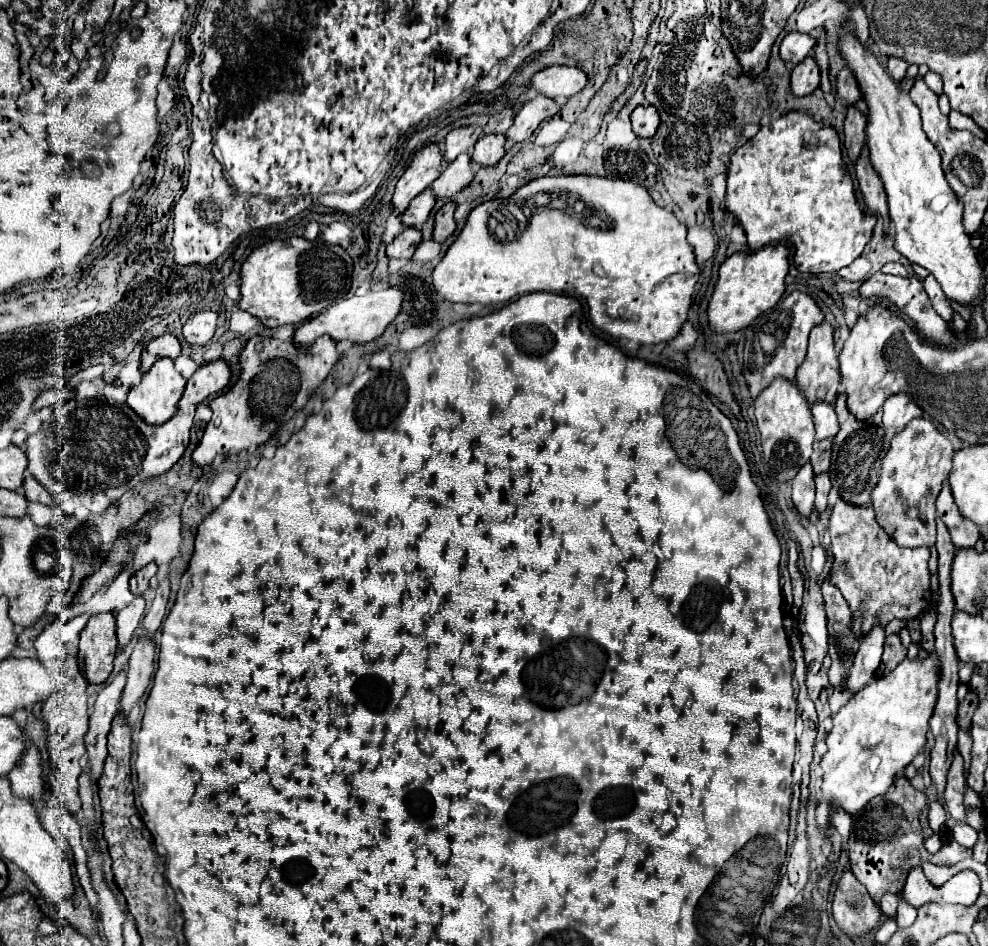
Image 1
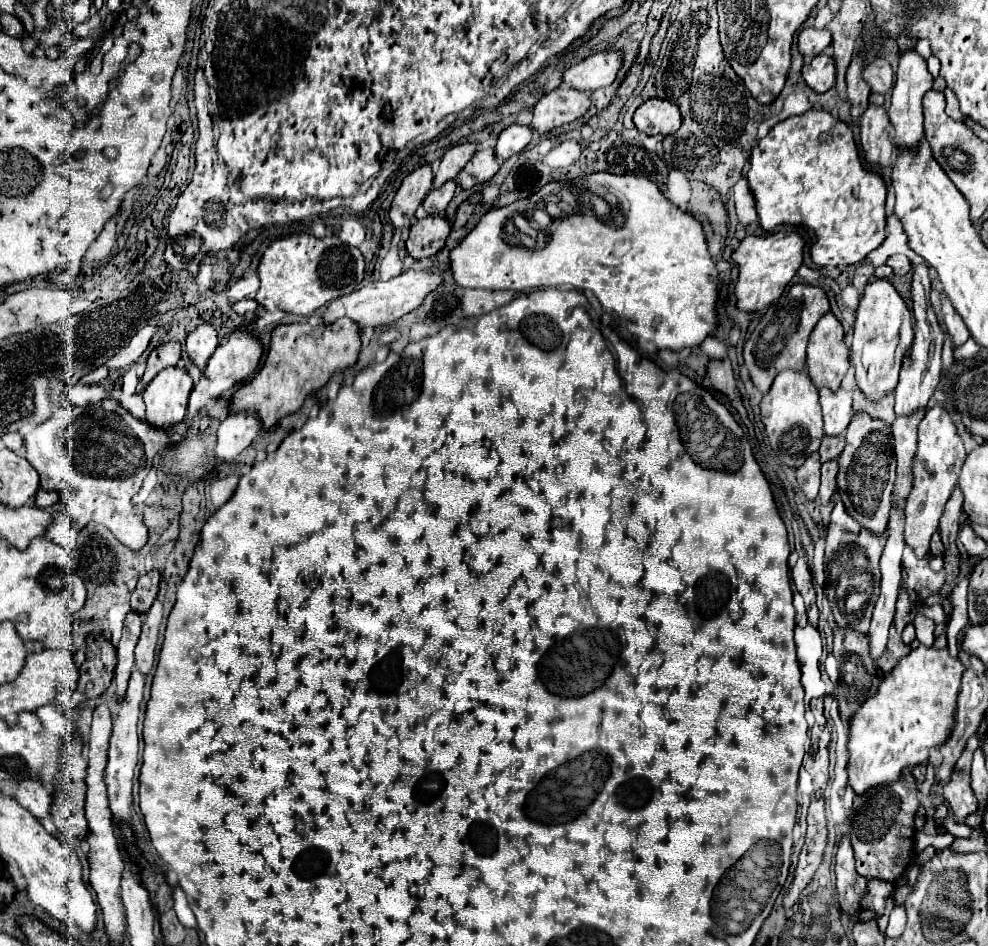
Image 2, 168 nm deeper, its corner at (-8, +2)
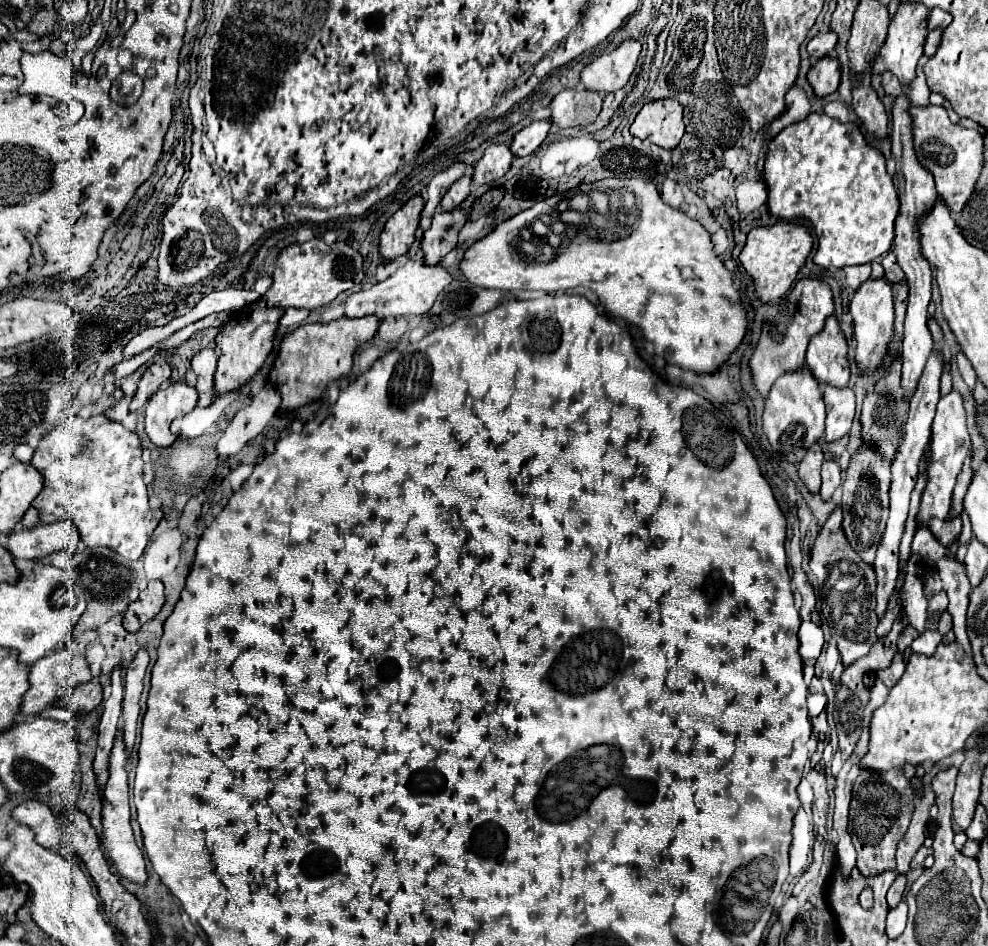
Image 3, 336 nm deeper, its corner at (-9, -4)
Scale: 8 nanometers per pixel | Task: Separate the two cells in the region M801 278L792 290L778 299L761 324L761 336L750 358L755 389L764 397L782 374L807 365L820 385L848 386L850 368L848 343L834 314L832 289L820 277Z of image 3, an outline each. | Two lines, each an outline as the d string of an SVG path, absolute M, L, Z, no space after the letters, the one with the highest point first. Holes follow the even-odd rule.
M813 275L801 278L792 290L778 299L761 324L761 336L750 358L750 369L755 389L764 397L769 395L773 383L782 374L806 365L806 353L812 336L820 333L829 316L834 314L832 289L820 277Z
M829 316L823 330L812 336L806 353L806 365L820 385L837 388L848 386L850 368L848 343L841 330L840 321Z

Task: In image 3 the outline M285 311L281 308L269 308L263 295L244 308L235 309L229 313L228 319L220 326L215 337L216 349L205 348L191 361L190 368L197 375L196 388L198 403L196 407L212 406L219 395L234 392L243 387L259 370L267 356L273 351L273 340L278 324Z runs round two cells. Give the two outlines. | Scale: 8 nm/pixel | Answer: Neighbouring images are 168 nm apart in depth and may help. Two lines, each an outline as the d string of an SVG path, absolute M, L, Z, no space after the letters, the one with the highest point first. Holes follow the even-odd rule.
M263 295L244 308L235 309L229 313L228 319L220 326L215 337L218 364L214 374L214 389L216 395L224 395L243 387L259 370L267 356L273 351L273 340L278 324L285 311L281 308L269 308Z
M205 348L191 361L190 368L197 375L196 388L198 393L198 403L196 407L205 408L212 406L218 395L214 389L214 374L218 364L218 353L216 350Z

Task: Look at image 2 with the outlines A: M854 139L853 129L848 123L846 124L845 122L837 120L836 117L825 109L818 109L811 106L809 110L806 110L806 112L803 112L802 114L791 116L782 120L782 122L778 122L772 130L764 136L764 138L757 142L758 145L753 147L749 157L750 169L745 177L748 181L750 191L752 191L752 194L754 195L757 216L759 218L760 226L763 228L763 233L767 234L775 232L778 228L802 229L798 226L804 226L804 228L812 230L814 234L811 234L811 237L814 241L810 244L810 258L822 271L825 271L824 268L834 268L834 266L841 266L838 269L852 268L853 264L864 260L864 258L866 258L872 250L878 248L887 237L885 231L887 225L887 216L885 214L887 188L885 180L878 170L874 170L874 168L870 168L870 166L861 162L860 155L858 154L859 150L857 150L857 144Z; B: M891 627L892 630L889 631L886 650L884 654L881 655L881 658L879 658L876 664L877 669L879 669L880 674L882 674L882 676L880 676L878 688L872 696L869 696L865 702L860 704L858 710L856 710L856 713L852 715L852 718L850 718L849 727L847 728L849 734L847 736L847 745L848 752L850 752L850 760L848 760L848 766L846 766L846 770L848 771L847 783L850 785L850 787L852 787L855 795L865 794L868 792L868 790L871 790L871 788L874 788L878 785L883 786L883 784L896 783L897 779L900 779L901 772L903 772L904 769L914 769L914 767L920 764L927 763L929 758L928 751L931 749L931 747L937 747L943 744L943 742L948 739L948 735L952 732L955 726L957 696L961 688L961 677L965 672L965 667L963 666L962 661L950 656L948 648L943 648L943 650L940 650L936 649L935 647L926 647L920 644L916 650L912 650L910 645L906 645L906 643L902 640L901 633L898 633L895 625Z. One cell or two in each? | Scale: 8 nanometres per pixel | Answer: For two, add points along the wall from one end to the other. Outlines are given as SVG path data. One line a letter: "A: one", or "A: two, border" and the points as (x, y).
A: one
B: two, border (911, 649), (894, 667), (882, 674)

